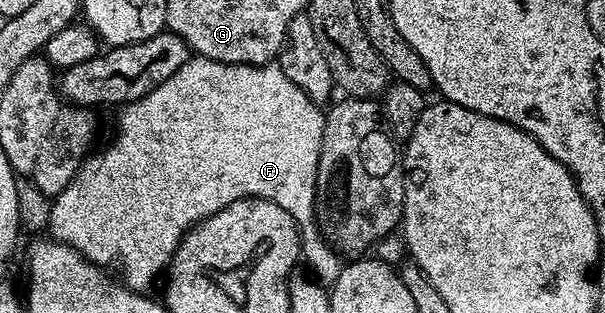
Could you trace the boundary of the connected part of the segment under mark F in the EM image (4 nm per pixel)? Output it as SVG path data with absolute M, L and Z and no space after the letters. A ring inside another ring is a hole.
M192 57L182 65L182 69L178 69L178 73L174 73L174 77L162 81L162 85L146 93L146 97L121 106L119 111L120 120L116 123L116 136L113 137L112 144L105 151L93 150L74 173L70 185L66 185L66 189L62 189L62 193L58 193L52 199L47 225L51 238L60 243L69 243L74 250L82 253L84 258L102 268L117 267L124 274L123 282L130 290L144 293L160 274L160 278L165 274L166 268L171 264L173 253L190 228L201 223L203 219L209 219L214 213L226 209L226 205L239 199L268 199L286 210L296 223L301 238L300 255L308 263L313 278L326 287L331 286L331 283L337 279L344 264L343 260L332 245L321 236L316 224L316 174L318 157L322 149L325 112L305 91L298 89L298 85L294 85L294 81L290 81L290 77L286 77L286 73L278 65L251 67L245 63L219 63L213 59Z

